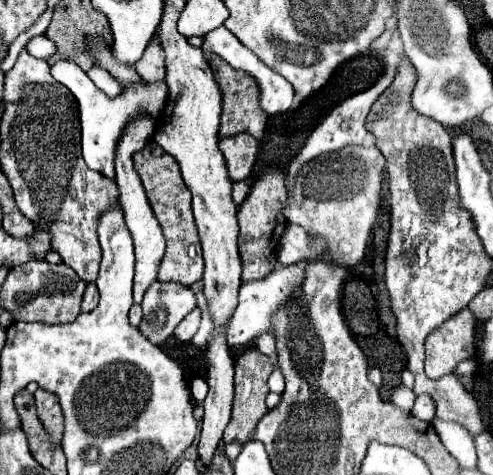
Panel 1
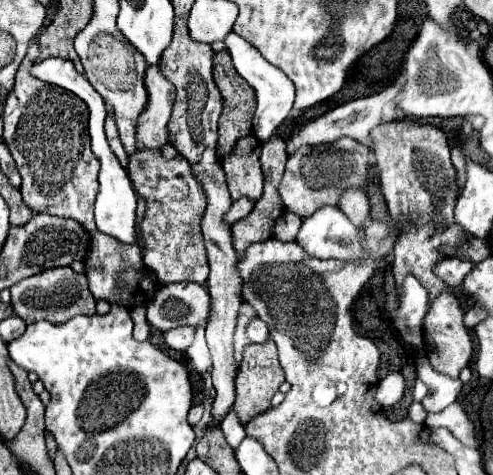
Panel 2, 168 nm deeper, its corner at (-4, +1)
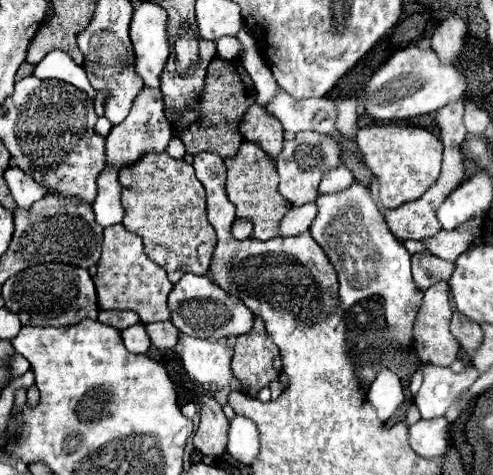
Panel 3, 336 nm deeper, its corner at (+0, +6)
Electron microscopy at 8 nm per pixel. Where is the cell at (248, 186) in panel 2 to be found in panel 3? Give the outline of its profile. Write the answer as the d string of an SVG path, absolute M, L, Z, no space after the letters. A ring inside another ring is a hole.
M244 141L236 153L236 157L230 157L224 161L228 169L226 177L226 195L236 205L236 217L250 219L254 223L252 237L256 239L270 239L276 237L278 221L284 217L284 213L290 209L290 203L278 193L278 173L274 161L256 145L250 141Z

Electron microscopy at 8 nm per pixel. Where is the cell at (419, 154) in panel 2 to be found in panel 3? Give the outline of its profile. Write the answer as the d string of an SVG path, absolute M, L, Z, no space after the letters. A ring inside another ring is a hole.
M368 125L358 129L356 143L364 155L366 165L380 183L380 201L387 209L418 199L440 175L442 141L422 127Z

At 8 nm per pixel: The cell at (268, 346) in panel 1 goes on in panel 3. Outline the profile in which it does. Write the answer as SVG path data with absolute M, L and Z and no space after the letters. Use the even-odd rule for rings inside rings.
M184 275L168 295L168 307L172 315L172 323L184 335L198 335L206 339L222 339L226 335L244 335L252 329L254 315L248 307L228 291L220 289L212 279L206 275Z

